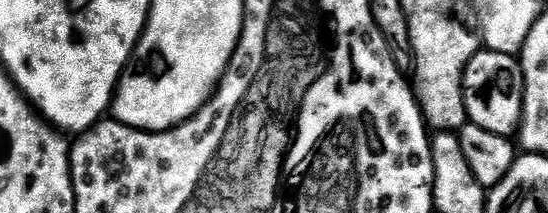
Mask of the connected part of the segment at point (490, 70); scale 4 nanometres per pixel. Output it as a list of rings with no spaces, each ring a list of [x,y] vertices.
[[[487,50],[477,52],[472,61],[464,67],[464,107],[468,110],[468,120],[471,123],[480,124],[483,128],[488,128],[492,132],[511,133],[511,128],[513,131],[519,125],[520,116],[524,113],[524,71],[519,59],[510,52],[490,52]]]

